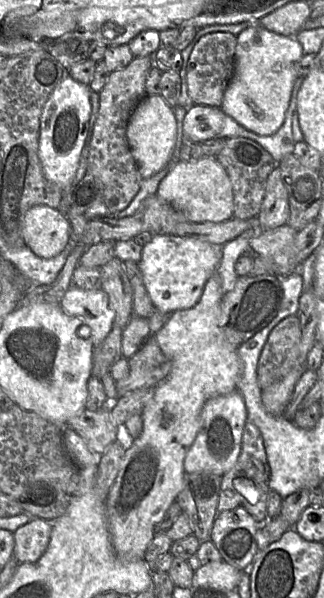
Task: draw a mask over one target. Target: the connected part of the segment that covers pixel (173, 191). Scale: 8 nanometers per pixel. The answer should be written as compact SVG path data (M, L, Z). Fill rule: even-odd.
M203 156L193 162L178 161L161 180L156 194L193 223L222 222L235 218L231 181L215 156Z

